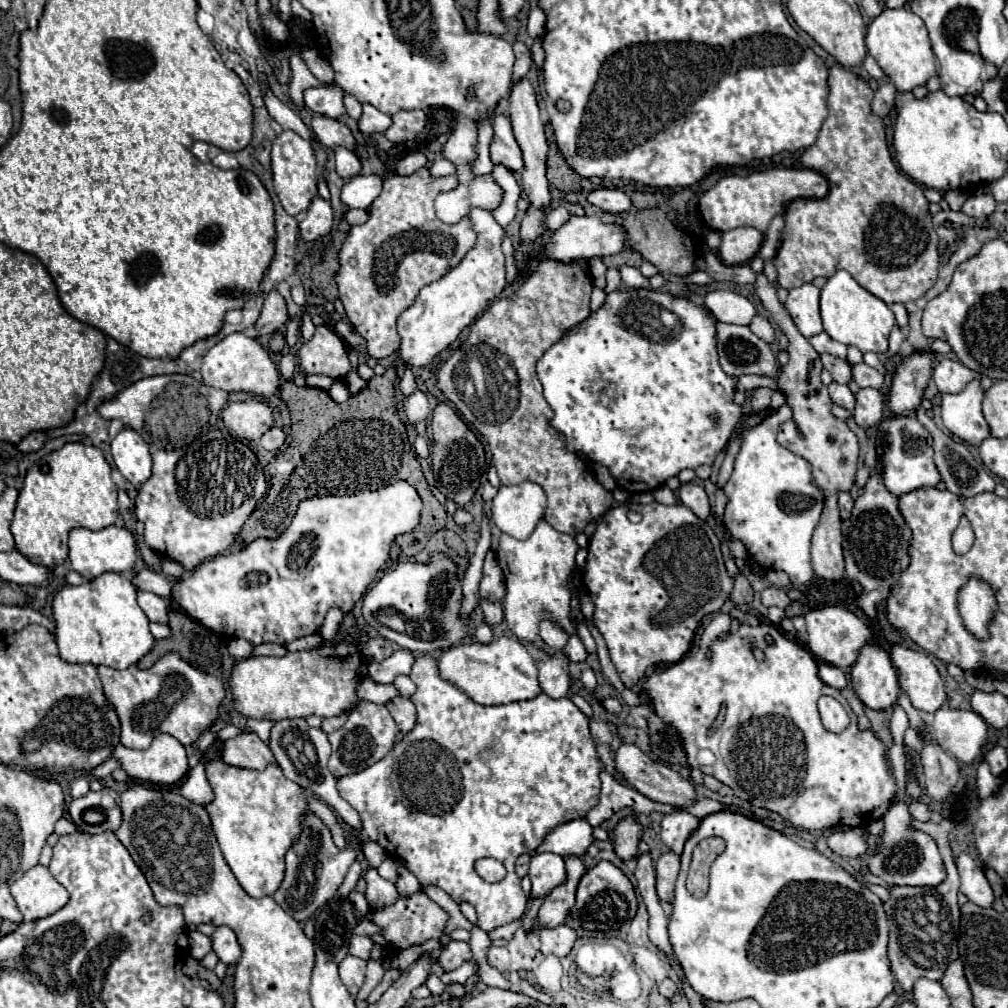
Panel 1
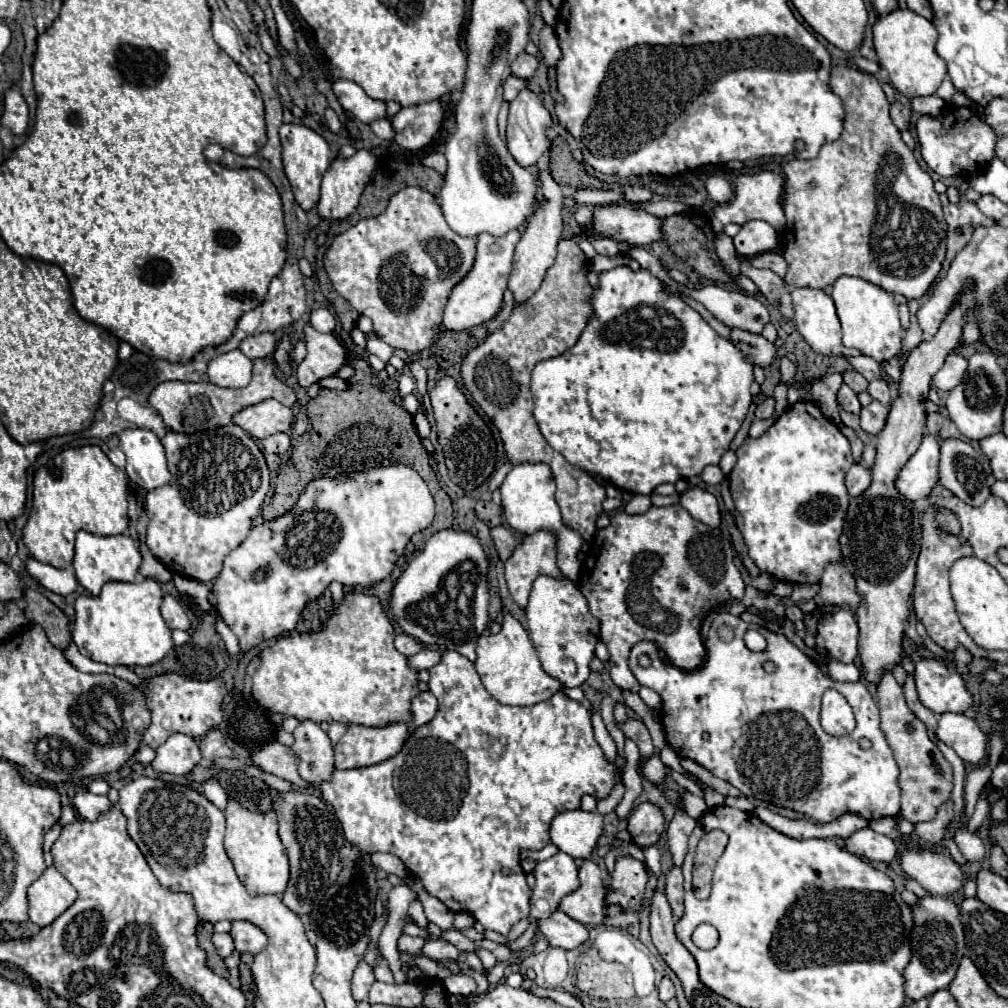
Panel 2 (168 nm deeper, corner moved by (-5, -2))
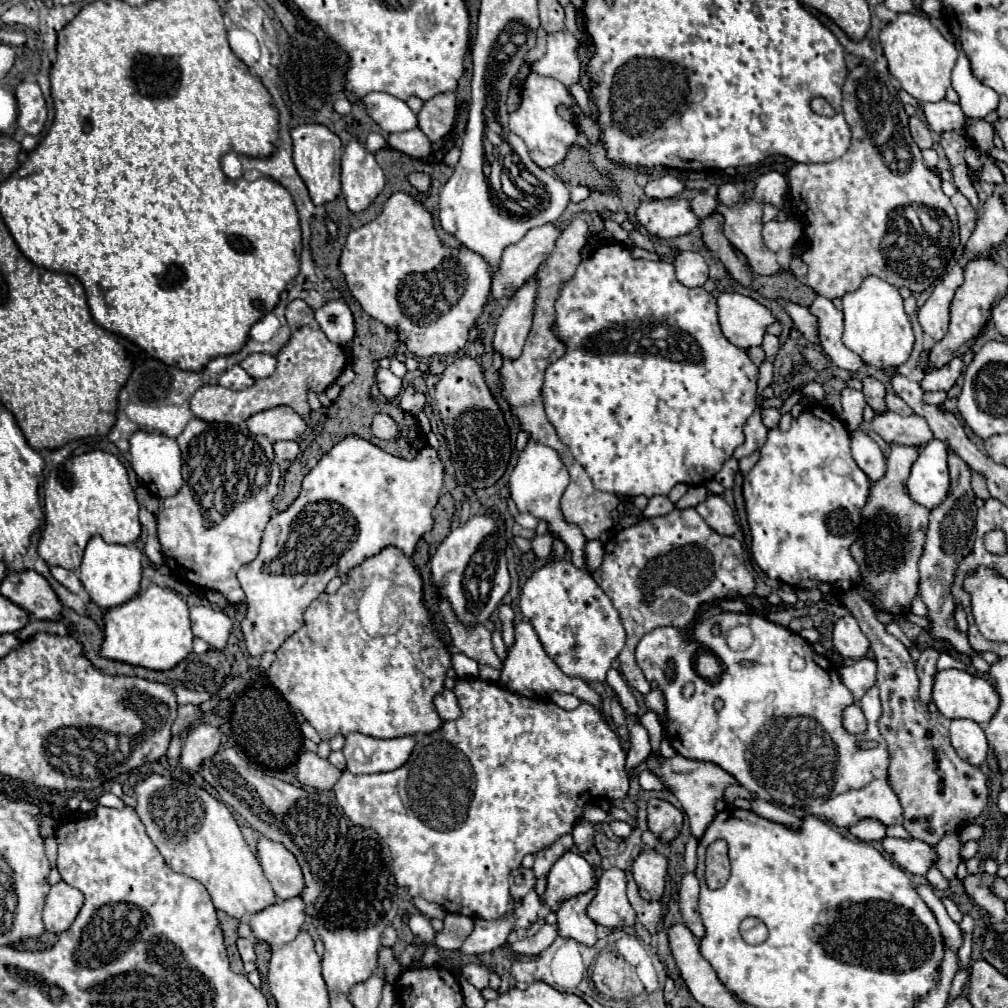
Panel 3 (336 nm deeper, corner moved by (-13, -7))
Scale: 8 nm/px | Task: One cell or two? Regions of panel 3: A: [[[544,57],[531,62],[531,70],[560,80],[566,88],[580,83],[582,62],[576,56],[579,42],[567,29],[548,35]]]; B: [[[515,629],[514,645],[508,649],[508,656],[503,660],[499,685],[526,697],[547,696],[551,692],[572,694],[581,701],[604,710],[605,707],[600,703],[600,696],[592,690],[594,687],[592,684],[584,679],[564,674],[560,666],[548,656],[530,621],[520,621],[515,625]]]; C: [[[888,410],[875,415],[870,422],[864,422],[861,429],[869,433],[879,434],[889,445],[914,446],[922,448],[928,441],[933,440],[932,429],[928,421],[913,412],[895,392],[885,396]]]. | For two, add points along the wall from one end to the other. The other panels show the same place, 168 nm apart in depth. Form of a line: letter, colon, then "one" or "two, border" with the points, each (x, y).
A: one
B: one
C: two, border (888, 410), (890, 409), (902, 415), (914, 413)

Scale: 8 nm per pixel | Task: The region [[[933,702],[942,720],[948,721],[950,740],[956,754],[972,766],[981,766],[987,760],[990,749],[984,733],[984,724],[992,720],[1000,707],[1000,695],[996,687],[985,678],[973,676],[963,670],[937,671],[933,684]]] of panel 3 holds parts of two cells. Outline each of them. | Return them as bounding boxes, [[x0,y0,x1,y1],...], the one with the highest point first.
[[933,669,1000,726],[947,719,989,766]]

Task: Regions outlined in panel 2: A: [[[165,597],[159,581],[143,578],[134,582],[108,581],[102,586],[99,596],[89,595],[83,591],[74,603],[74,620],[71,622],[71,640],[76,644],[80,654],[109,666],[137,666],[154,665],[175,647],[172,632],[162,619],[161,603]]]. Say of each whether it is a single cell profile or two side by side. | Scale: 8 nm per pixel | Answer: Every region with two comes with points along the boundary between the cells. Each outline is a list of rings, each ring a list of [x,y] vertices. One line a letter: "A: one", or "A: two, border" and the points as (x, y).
A: one

